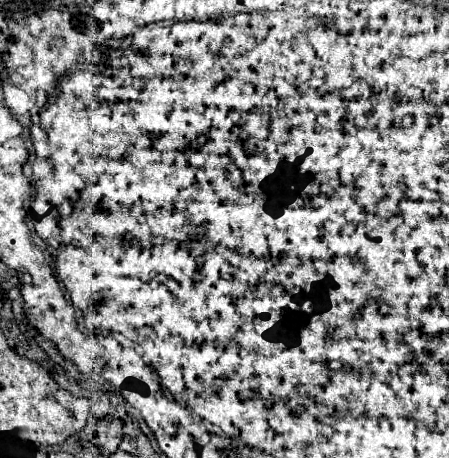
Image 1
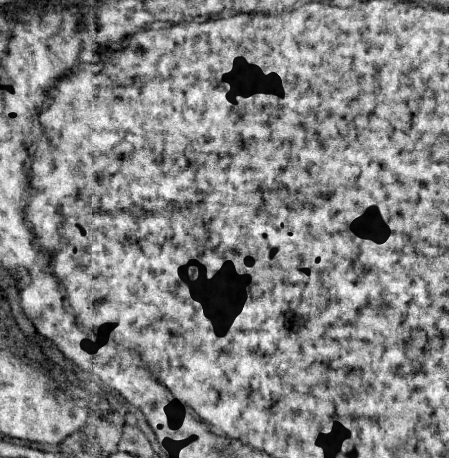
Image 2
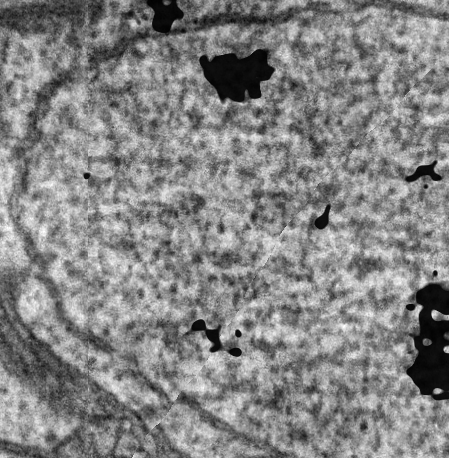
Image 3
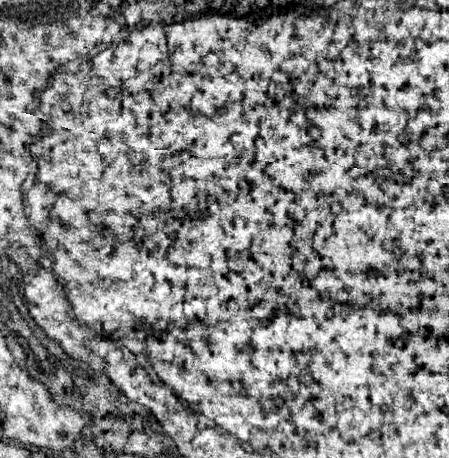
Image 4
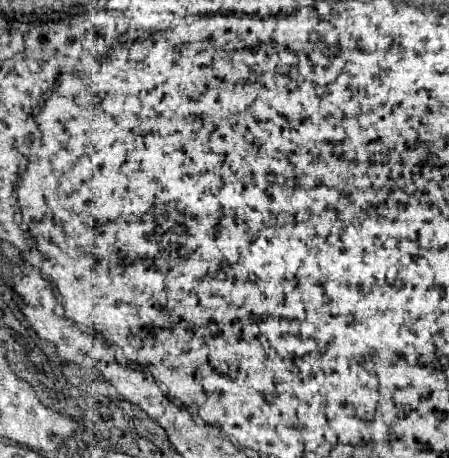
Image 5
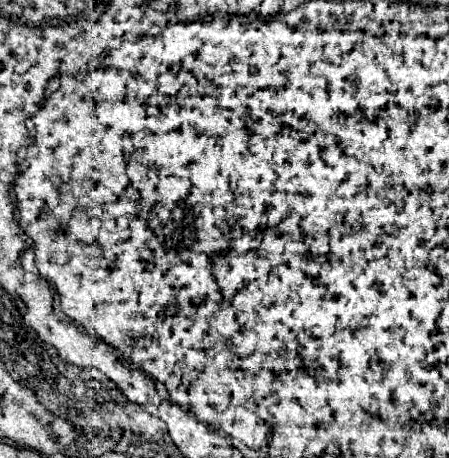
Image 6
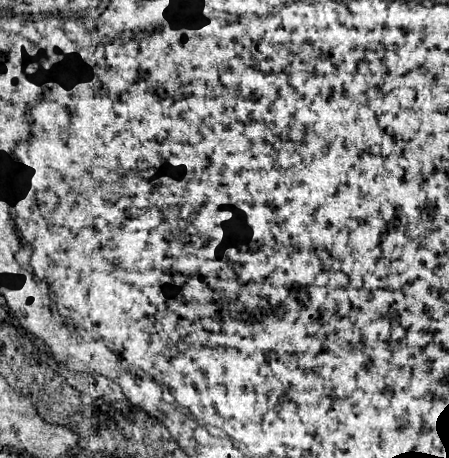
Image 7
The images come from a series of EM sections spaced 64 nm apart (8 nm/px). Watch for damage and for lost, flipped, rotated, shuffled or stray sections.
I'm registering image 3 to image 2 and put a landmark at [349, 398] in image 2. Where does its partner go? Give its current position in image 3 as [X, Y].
[353, 392]

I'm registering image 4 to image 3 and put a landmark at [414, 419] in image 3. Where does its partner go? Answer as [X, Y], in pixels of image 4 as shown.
[418, 427]

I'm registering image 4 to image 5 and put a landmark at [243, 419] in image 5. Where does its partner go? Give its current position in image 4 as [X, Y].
[251, 421]

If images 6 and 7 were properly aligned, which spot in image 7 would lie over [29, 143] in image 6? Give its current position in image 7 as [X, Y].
[29, 138]

